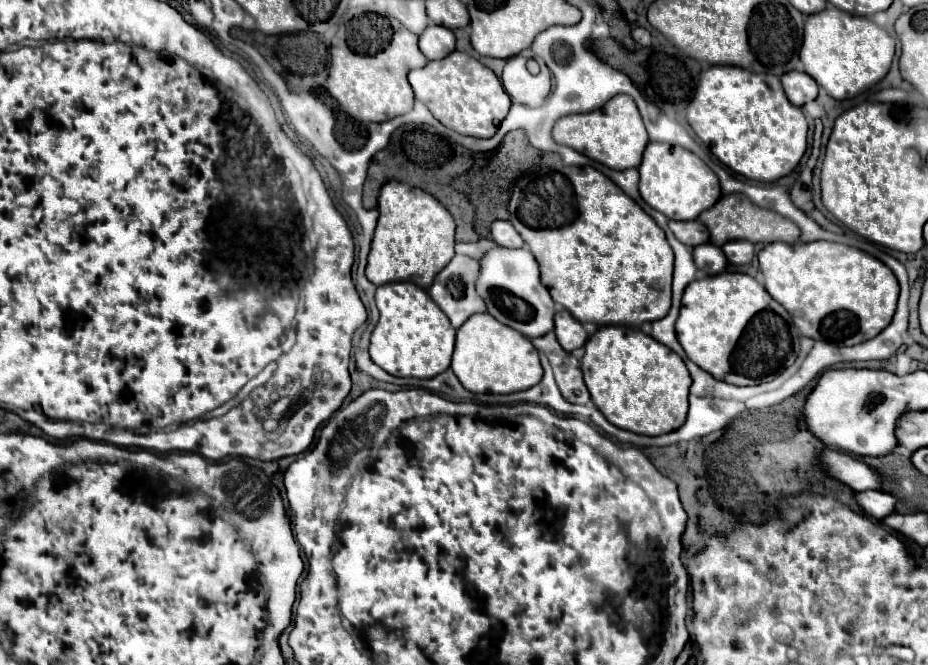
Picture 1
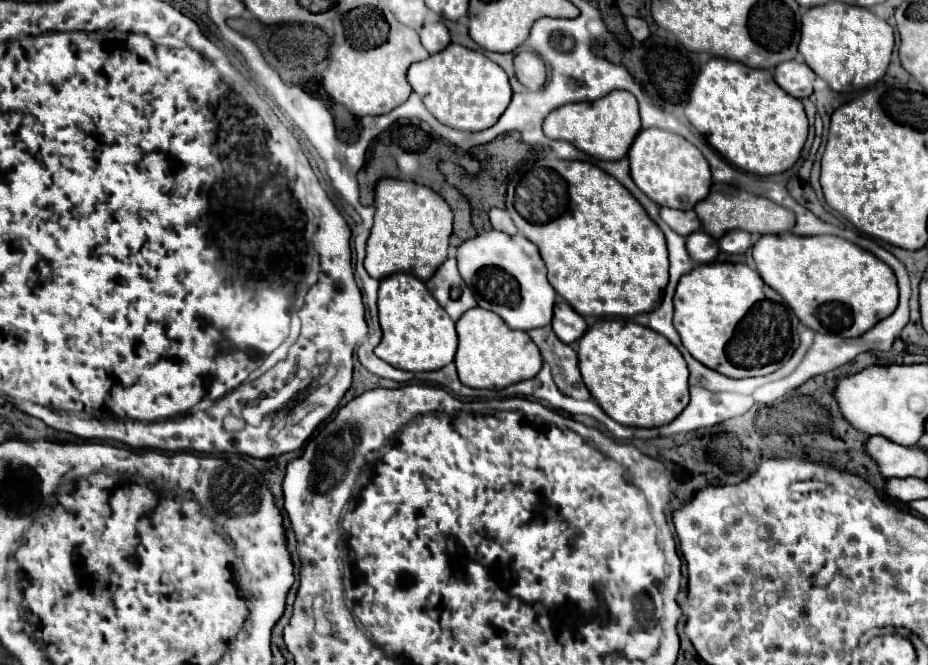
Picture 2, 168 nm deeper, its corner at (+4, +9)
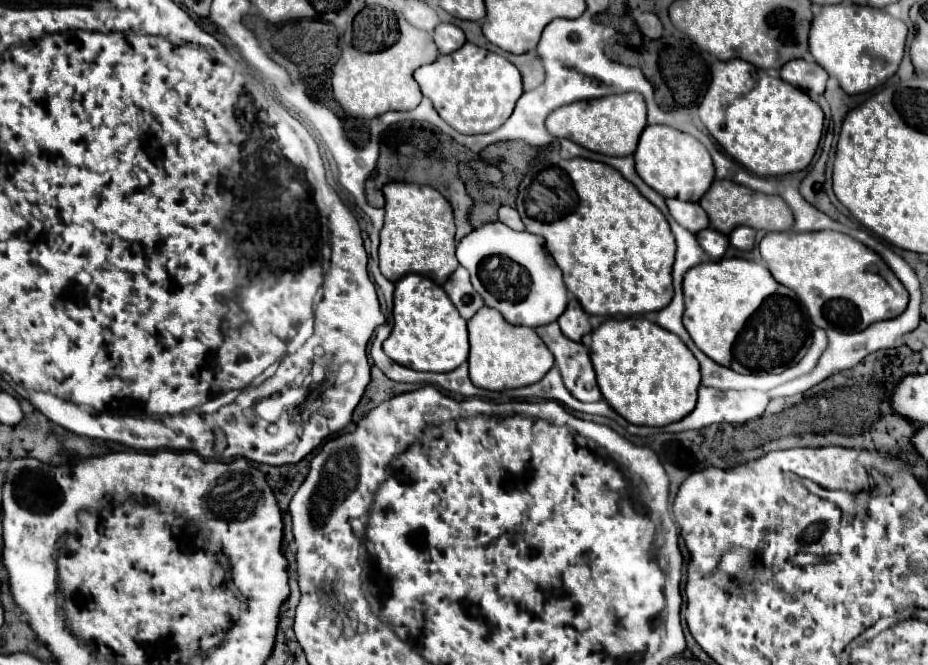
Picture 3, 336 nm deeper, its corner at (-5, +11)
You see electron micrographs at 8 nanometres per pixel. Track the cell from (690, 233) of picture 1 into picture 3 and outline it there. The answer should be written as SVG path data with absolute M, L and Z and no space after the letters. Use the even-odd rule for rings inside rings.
M666 199L666 205L670 209L670 215L686 227L690 233L698 233L708 227L708 217L706 211L698 203L688 203L680 199Z

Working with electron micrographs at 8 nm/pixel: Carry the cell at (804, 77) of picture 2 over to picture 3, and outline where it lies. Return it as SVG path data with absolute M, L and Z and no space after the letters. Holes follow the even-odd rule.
M804 59L788 61L780 69L780 77L786 83L790 83L790 85L802 89L802 91L806 91L812 97L822 95L824 89L826 89L826 81L828 81L828 73L820 65L808 63Z

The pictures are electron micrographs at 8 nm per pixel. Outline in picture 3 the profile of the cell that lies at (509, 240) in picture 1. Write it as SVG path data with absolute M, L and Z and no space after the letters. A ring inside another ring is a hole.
M504 205L504 207L498 211L498 217L500 217L500 221L502 221L504 225L508 225L508 227L514 229L514 231L522 231L522 229L524 229L524 223L522 223L522 219L520 219L520 215L518 215L518 211L516 211L514 207Z

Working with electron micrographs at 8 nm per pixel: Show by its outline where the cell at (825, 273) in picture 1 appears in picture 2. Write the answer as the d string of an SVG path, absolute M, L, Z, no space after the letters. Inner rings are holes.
M765 235L753 245L753 259L763 281L783 297L805 327L817 333L859 337L897 307L899 291L893 269L841 237Z

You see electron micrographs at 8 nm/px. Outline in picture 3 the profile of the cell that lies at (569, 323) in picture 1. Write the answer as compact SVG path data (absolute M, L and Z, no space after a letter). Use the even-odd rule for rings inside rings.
M572 299L568 303L568 307L566 307L566 311L558 317L558 325L560 325L562 333L566 337L570 337L572 341L580 341L586 333L592 331L588 315L586 315L586 311L582 309L582 305L576 299Z

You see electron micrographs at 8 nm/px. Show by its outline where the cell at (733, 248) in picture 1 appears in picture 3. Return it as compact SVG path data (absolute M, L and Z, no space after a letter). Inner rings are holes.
M736 227L728 235L728 239L730 239L730 245L734 249L750 251L754 247L754 243L756 243L756 229L752 229L752 227Z

